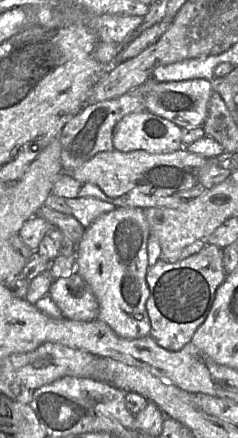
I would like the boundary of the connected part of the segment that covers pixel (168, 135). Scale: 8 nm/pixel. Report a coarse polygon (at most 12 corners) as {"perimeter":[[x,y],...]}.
{"perimeter":[[152,112],[114,127],[120,152],[170,153],[182,129]]}

